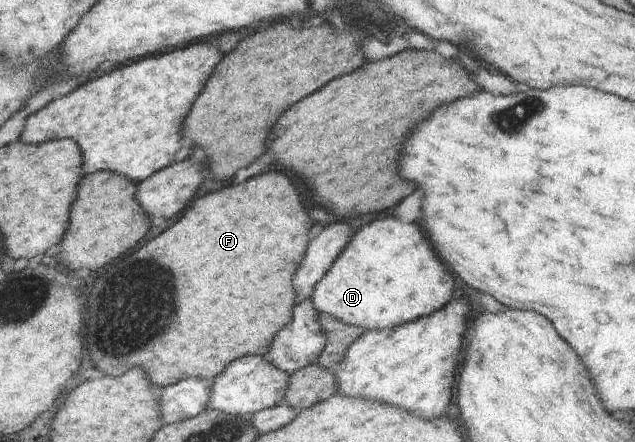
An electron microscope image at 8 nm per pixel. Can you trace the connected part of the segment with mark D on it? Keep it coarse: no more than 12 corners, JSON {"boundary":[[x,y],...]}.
{"boundary":[[421,230],[356,231],[315,287],[320,314],[369,331],[457,293]]}

